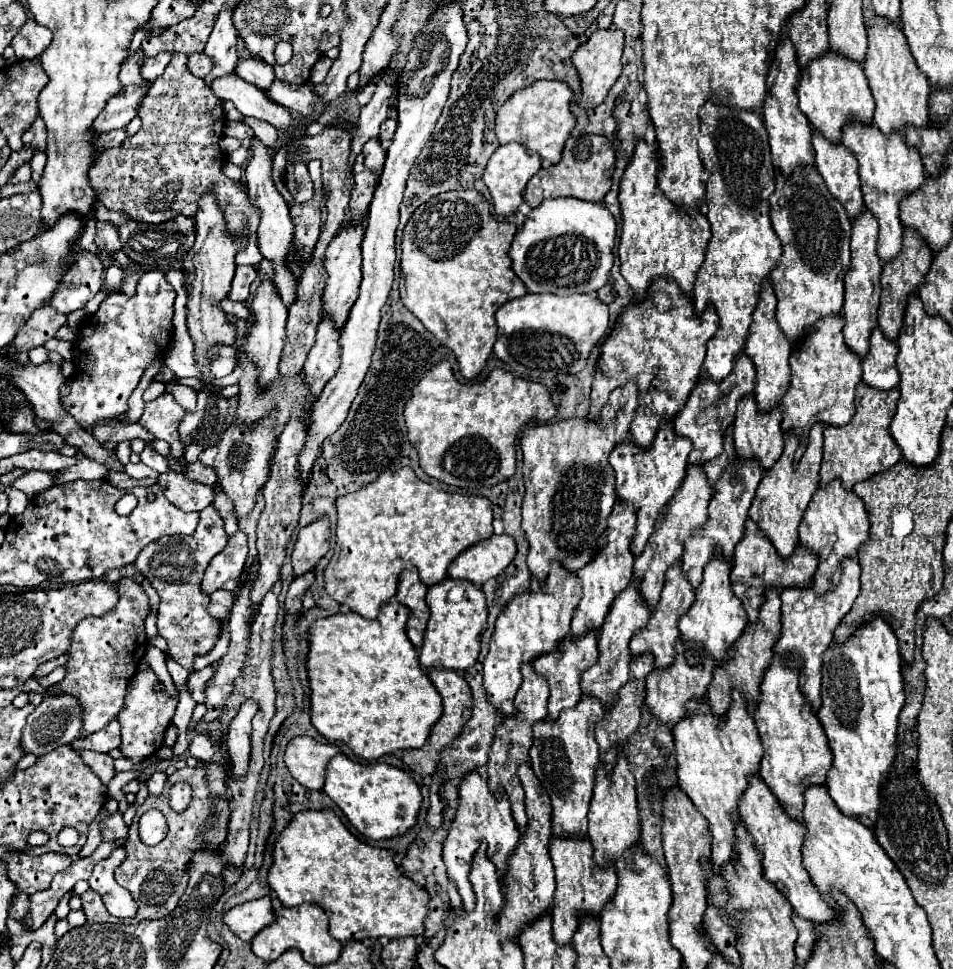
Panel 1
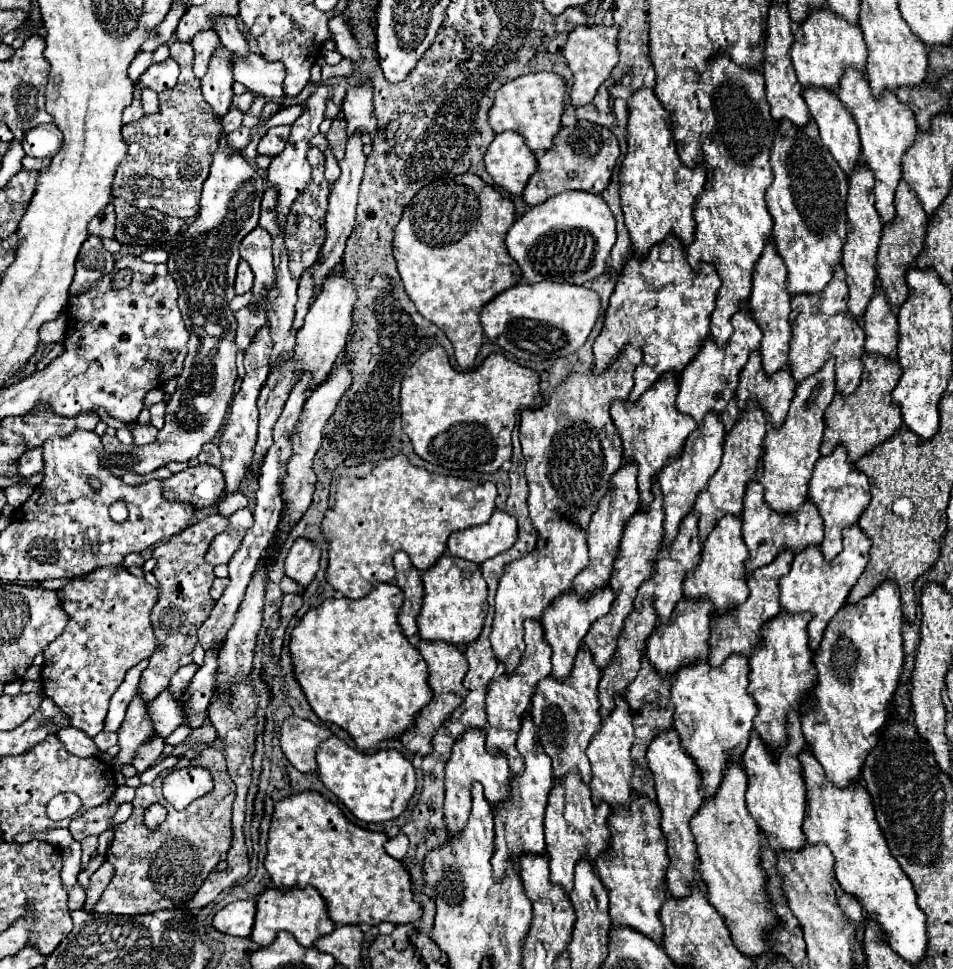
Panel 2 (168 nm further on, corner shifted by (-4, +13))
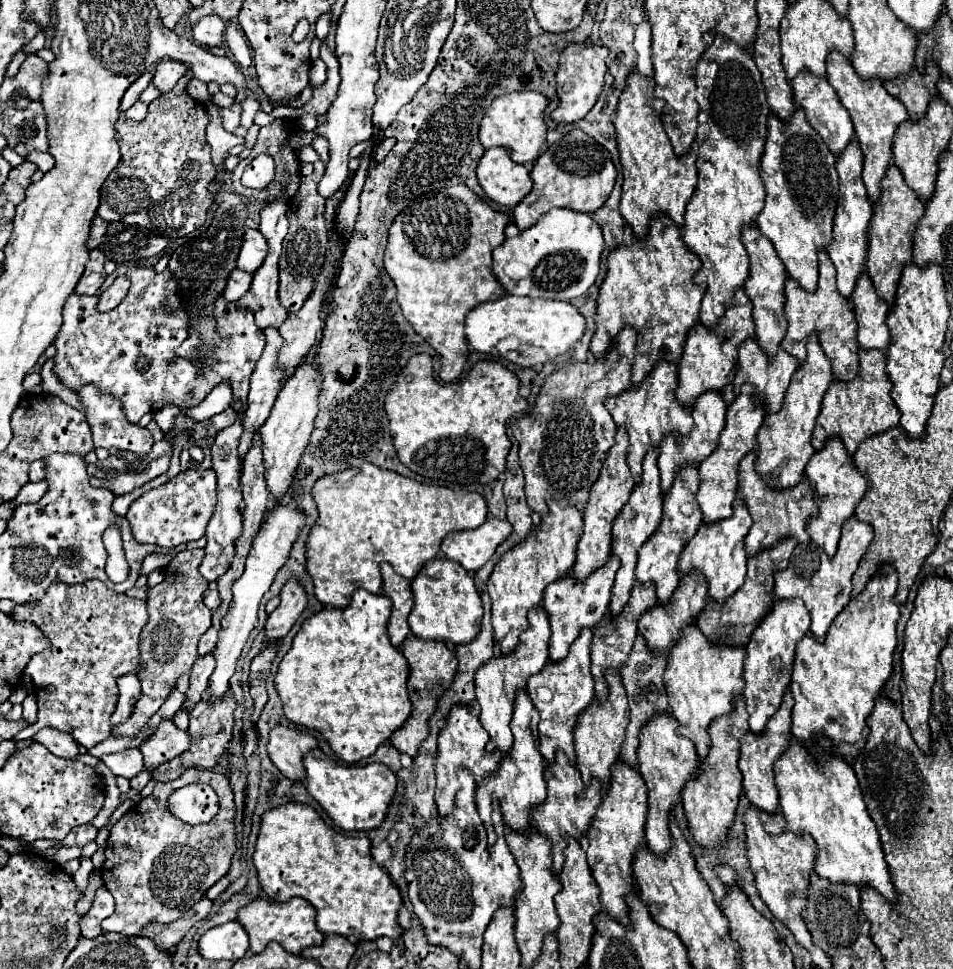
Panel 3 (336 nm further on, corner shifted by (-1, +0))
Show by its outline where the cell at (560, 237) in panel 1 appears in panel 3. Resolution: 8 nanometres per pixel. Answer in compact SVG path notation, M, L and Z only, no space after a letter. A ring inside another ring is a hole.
M551 209L533 227L521 231L513 239L505 239L505 243L493 251L493 273L497 275L497 279L501 281L501 285L509 295L571 301L575 297L585 295L589 287L595 283L603 249L605 245L603 245L601 227L597 225L597 221L593 221L591 215L577 213L573 209Z

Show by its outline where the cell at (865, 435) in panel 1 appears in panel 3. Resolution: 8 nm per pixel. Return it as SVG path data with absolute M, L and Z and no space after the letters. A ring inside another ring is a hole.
M861 349L859 365L861 365L859 375L851 383L833 381L827 395L823 397L821 413L817 417L817 425L815 425L813 439L811 439L811 445L815 451L821 451L823 445L827 443L827 439L839 437L843 441L849 457L853 457L853 453L857 451L861 441L865 441L871 435L885 433L899 425L901 413L891 399L893 383L885 371L885 365L887 365L885 353L877 353L877 349L873 349L873 351Z

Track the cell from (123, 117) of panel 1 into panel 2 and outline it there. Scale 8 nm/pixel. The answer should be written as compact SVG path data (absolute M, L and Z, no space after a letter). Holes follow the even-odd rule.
M166 58L164 62L158 62L144 72L144 76L140 78L140 84L134 88L134 96L140 96L144 86L152 88L154 92L170 90L174 88L176 80L178 80L178 62L172 58Z

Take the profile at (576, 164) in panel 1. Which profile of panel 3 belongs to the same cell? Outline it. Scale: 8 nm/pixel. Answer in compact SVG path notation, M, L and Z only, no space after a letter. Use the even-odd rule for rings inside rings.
M573 129L565 133L555 145L547 147L535 161L531 171L533 189L515 207L513 211L515 225L523 231L555 207L567 207L581 213L593 213L609 197L615 185L615 177L617 177L617 171L609 151L597 141L593 141L593 137L585 135L581 129Z

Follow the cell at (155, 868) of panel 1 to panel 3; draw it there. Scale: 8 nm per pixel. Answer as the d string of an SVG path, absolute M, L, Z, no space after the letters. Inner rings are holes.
M191 767L175 781L157 783L149 797L141 799L129 813L125 813L113 825L111 835L107 839L101 877L103 877L105 889L115 899L115 911L111 917L103 921L101 925L103 931L115 931L115 933L123 933L131 937L131 935L139 935L141 929L149 923L171 923L179 919L189 907L193 907L201 897L205 897L211 885L215 885L223 875L227 875L233 855L235 855L235 803L233 803L233 791L229 787L227 775ZM187 783L207 783L215 789L219 797L219 813L205 825L183 823L177 817L173 817L167 809L169 793Z

